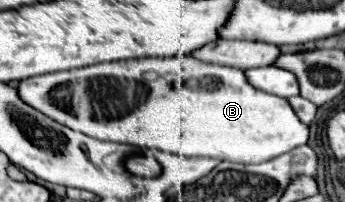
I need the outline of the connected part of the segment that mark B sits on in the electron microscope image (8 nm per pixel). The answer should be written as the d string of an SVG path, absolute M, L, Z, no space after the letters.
M190 55L166 59L126 59L46 73L20 81L18 97L56 123L94 139L170 151L180 157L212 157L232 163L264 163L282 153L288 153L294 147L306 145L308 141L308 125L296 117L286 99L254 89L248 85L248 81L244 81L244 73L240 69L204 63Z

